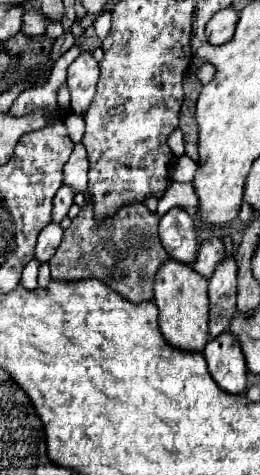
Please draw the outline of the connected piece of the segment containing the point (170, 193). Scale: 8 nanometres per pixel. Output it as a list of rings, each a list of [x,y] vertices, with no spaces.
[[[170,180],[164,196],[158,200],[158,214],[162,216],[164,212],[168,212],[174,206],[180,208],[194,208],[198,204],[198,198],[194,194],[192,184],[182,184],[176,180]]]

